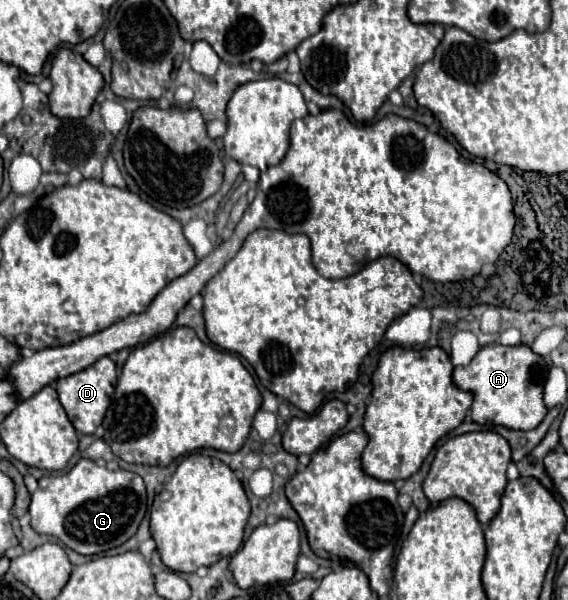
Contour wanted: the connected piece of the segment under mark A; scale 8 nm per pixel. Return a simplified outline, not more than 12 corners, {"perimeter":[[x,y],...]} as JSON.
{"perimeter":[[527,344],[483,346],[453,380],[471,416],[533,430],[549,362]]}

